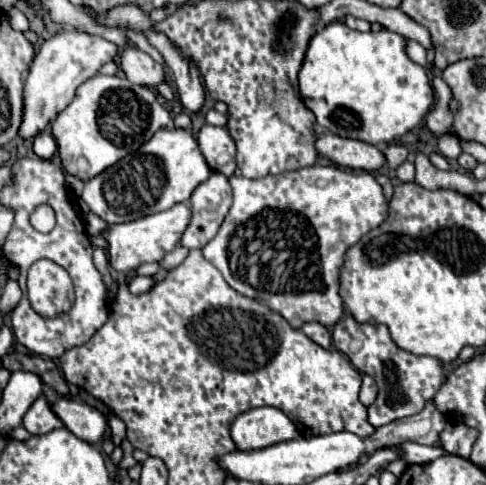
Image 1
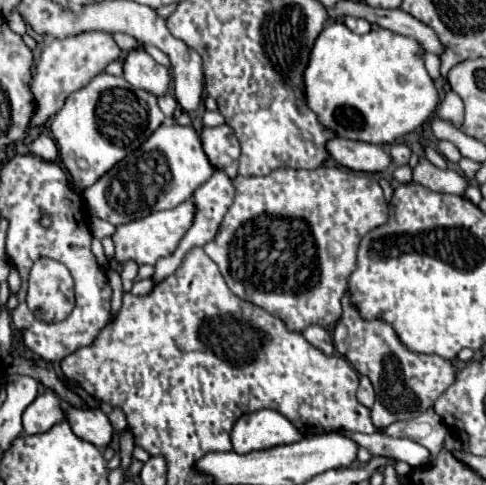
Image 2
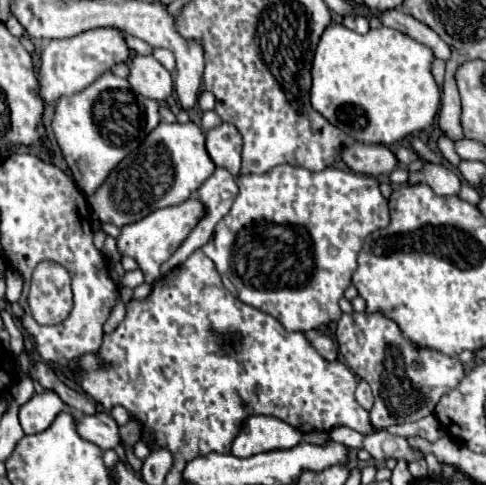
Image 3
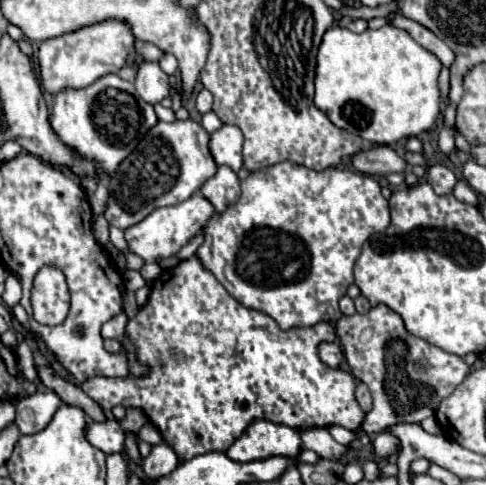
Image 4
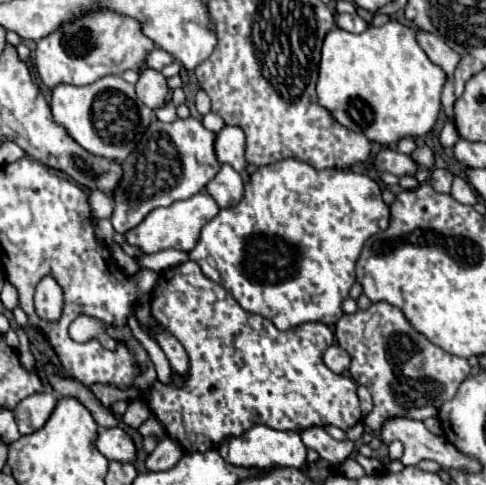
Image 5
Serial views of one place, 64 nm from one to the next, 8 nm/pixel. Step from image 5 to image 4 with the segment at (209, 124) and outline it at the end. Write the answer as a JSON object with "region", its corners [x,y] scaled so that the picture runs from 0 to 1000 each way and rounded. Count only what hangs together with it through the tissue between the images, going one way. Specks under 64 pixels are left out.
{"region":[[[428,231],[428,235],[416,239],[416,260],[420,260],[424,272],[436,276],[436,272],[444,272],[444,268],[457,264],[457,247],[440,231]]]}

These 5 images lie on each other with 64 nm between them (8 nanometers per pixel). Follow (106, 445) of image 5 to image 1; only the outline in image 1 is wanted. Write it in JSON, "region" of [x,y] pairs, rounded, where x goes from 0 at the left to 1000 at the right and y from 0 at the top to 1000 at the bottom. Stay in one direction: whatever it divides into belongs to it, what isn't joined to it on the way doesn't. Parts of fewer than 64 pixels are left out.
{"region":[[[119,821],[107,829],[107,845],[119,854],[132,878],[165,907],[198,915],[218,899],[222,870],[214,854],[181,833],[165,833],[140,821]]]}

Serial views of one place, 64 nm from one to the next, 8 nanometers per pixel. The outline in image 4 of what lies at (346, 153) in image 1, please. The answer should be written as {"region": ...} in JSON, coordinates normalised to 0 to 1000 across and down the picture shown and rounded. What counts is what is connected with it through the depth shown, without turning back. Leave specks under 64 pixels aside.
{"region":[[[778,301],[765,309],[745,309],[724,326],[724,338],[737,355],[749,359],[802,359],[802,355],[831,355],[835,330],[819,322],[802,301]]]}

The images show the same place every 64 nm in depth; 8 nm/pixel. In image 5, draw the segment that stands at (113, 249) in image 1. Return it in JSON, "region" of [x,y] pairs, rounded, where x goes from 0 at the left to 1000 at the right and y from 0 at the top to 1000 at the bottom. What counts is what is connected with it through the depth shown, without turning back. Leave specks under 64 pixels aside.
{"region":[[[407,396],[387,412],[366,412],[366,416],[354,416],[350,425],[342,425],[342,429],[313,433],[280,470],[272,470],[259,482],[259,495],[263,495],[263,503],[288,507],[300,524],[317,524],[317,520],[342,515],[342,511],[362,511],[362,515],[391,520],[412,491],[416,466],[428,454],[436,454],[449,437],[453,437],[453,429],[449,429],[444,412],[436,412],[436,404],[428,404],[428,396]]]}

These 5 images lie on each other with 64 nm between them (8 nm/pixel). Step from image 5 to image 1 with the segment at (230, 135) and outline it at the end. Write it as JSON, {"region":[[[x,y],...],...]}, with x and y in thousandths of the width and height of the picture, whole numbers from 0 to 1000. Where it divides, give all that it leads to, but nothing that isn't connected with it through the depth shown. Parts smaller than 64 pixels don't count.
{"region":[[[420,256],[407,272],[412,309],[428,334],[428,342],[444,355],[477,363],[486,351],[486,297],[465,260],[432,260]]]}

